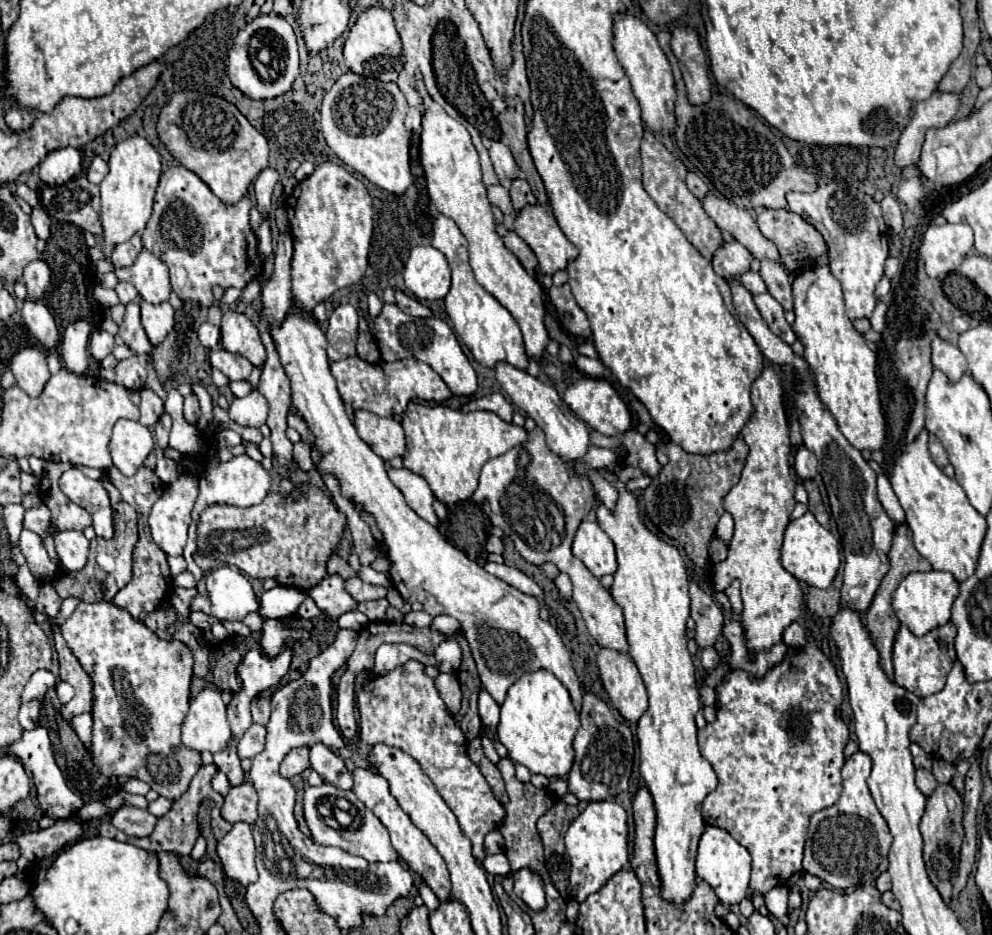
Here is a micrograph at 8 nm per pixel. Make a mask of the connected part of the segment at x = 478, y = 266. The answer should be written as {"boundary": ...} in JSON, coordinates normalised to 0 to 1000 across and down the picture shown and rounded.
{"boundary":[[[419,77],[419,90],[421,90],[421,98],[427,107],[427,124],[425,124],[425,141],[423,143],[423,171],[427,178],[427,186],[429,186],[429,203],[431,203],[431,212],[433,216],[440,220],[442,227],[450,229],[452,233],[456,233],[462,244],[466,246],[466,250],[472,257],[472,270],[474,270],[474,284],[478,289],[480,299],[518,338],[518,342],[522,344],[526,359],[528,359],[528,372],[530,379],[534,383],[544,383],[550,376],[550,370],[554,366],[552,353],[548,349],[548,308],[544,306],[544,302],[540,297],[536,297],[528,284],[524,282],[524,278],[508,263],[506,255],[500,250],[500,240],[498,240],[498,231],[496,231],[496,218],[490,212],[490,199],[486,195],[486,184],[484,184],[484,173],[482,173],[482,163],[474,150],[474,141],[470,139],[470,135],[462,128],[458,128],[456,124],[450,122],[450,118],[435,107],[435,103],[429,98],[427,90],[425,90],[425,81],[421,81]]]}

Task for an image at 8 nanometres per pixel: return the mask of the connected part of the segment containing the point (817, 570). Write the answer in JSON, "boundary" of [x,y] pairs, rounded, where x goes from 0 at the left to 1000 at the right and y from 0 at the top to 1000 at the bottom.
{"boundary":[[[813,548],[810,552],[796,556],[796,560],[790,569],[788,586],[786,586],[786,601],[800,618],[804,618],[817,627],[823,627],[823,629],[835,629],[847,605],[845,578],[823,558],[819,548]]]}

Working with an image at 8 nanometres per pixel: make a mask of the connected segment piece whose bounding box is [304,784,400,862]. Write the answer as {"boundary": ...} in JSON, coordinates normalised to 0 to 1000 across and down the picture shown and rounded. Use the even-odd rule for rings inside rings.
{"boundary":[[[323,839],[323,841],[310,841],[308,843],[308,849],[306,849],[306,873],[308,873],[308,879],[310,879],[310,886],[315,890],[315,898],[319,903],[325,903],[325,905],[341,905],[353,913],[359,913],[359,916],[365,916],[369,918],[371,922],[395,922],[395,920],[403,920],[401,911],[395,907],[393,903],[393,894],[391,894],[391,888],[385,883],[385,879],[373,868],[369,866],[369,862],[359,853],[359,849],[355,845],[347,847],[347,845],[341,845],[339,841],[335,839]],[[325,851],[347,851],[349,856],[353,856],[363,868],[365,868],[365,879],[359,888],[351,888],[351,886],[345,886],[345,888],[337,888],[333,886],[329,879],[327,879],[327,873],[321,871],[321,858]]]}

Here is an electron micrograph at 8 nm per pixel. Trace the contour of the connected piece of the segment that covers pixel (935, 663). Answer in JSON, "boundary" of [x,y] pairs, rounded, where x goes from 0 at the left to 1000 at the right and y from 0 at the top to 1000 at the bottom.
{"boundary":[[[956,665],[954,670],[948,670],[933,680],[925,682],[921,680],[911,667],[907,670],[901,687],[901,727],[909,736],[921,740],[923,744],[931,747],[942,740],[948,740],[954,732],[954,723],[964,708],[964,697],[962,697],[962,680],[964,680],[964,670]]]}

